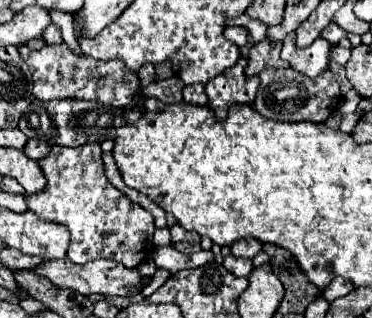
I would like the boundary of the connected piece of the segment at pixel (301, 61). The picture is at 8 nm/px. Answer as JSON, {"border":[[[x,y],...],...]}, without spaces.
{"border":[[[289,32],[283,38],[281,58],[287,60],[291,68],[301,72],[303,76],[317,78],[321,72],[329,68],[329,48],[331,44],[325,38],[317,38],[311,46],[301,50],[295,46],[295,32]]]}

